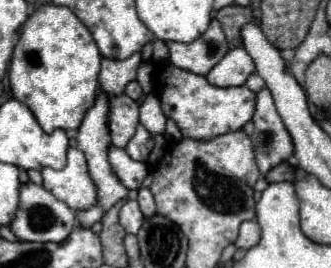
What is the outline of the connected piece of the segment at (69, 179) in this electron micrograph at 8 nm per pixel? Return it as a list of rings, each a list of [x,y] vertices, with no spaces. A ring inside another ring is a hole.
[[[71,147],[63,169],[43,169],[43,187],[75,211],[97,205],[97,187],[89,175],[89,167],[81,149]]]

